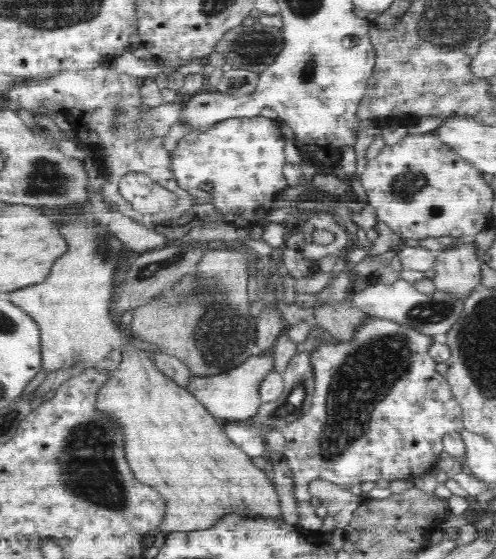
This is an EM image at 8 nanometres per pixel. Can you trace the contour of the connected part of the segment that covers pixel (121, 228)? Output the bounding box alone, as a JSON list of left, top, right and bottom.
[106,207,168,254]

